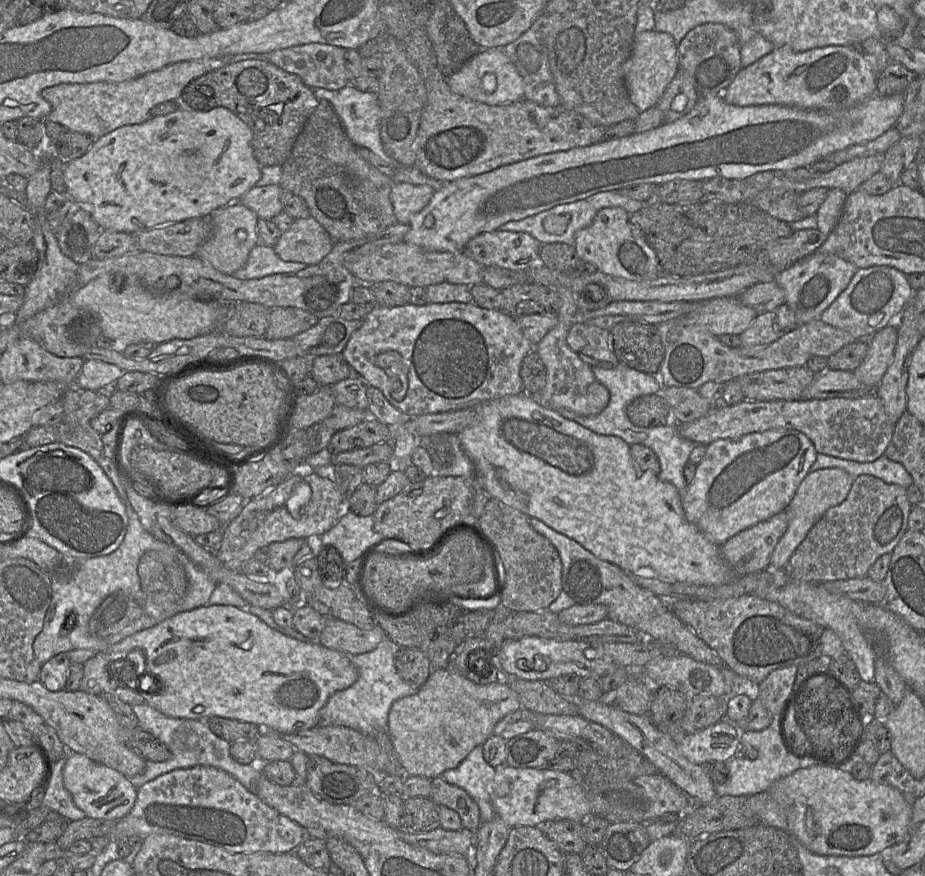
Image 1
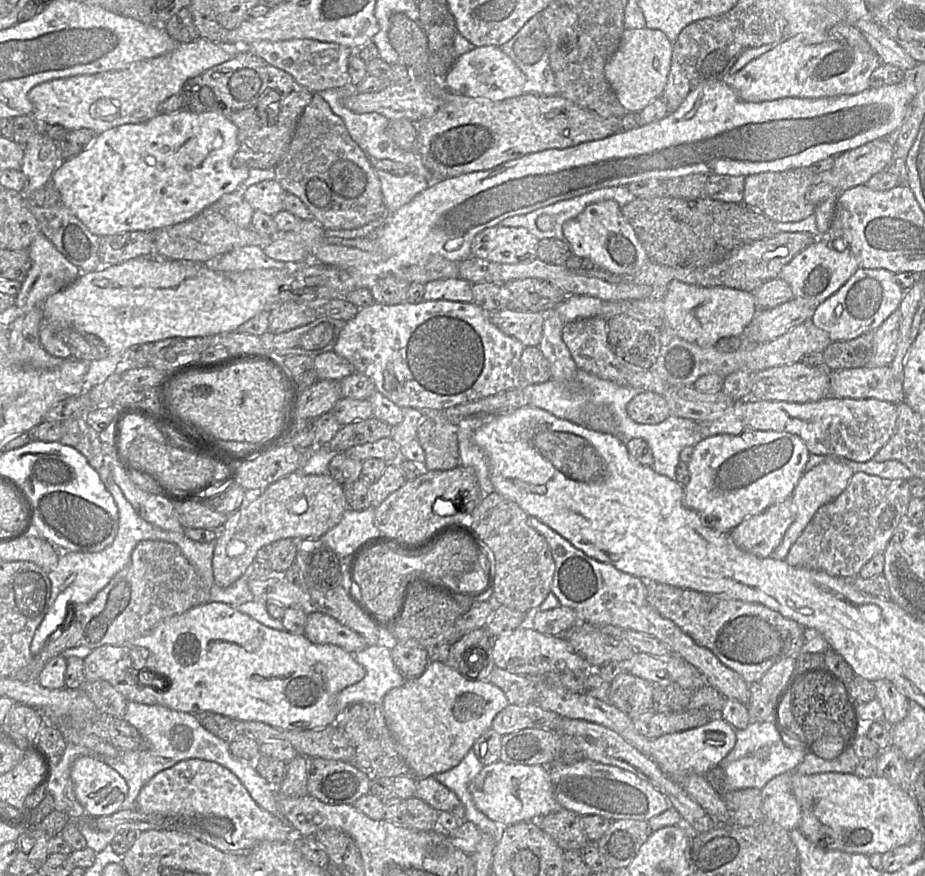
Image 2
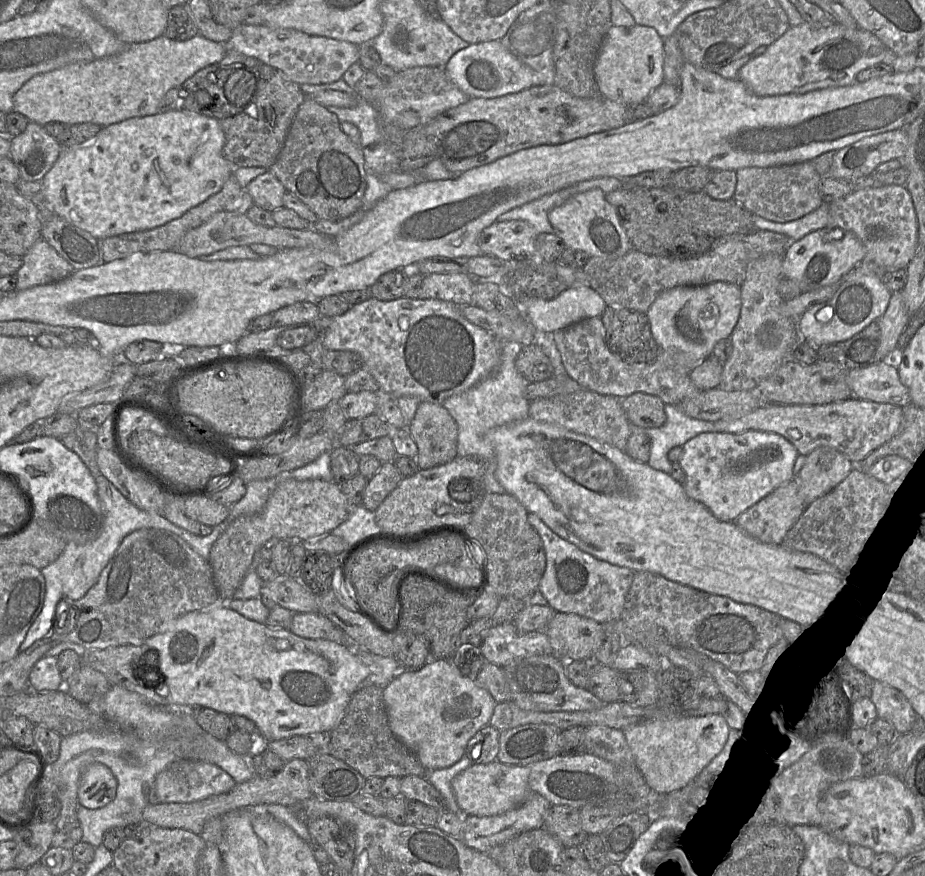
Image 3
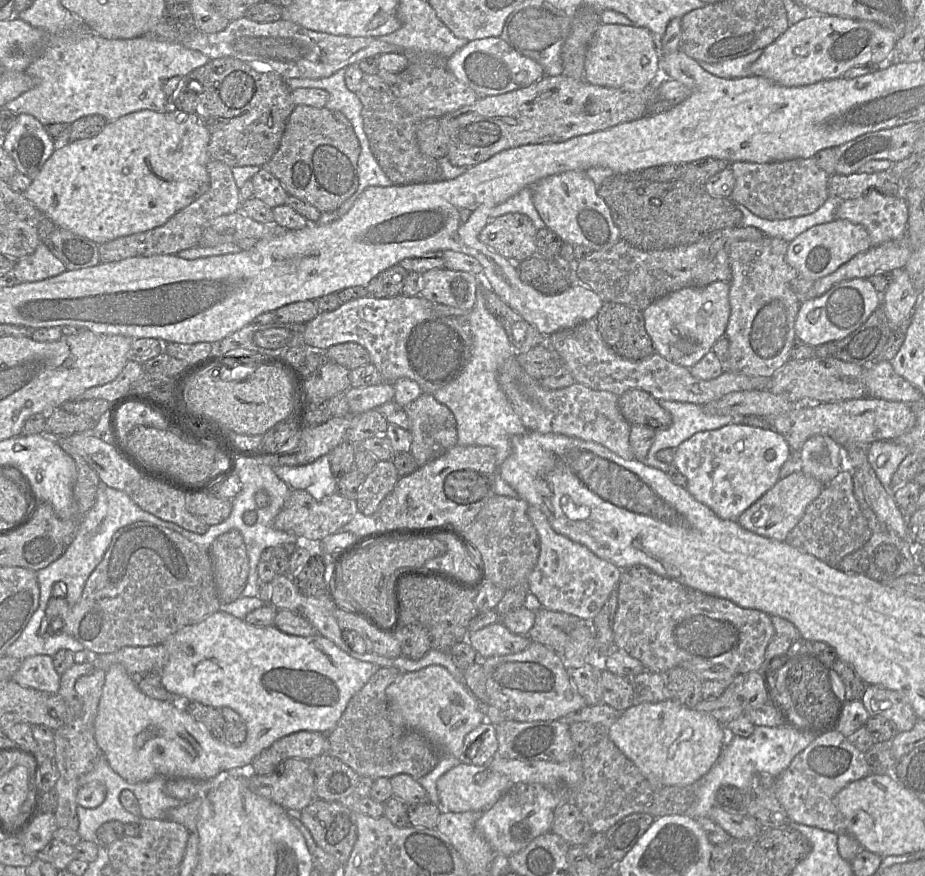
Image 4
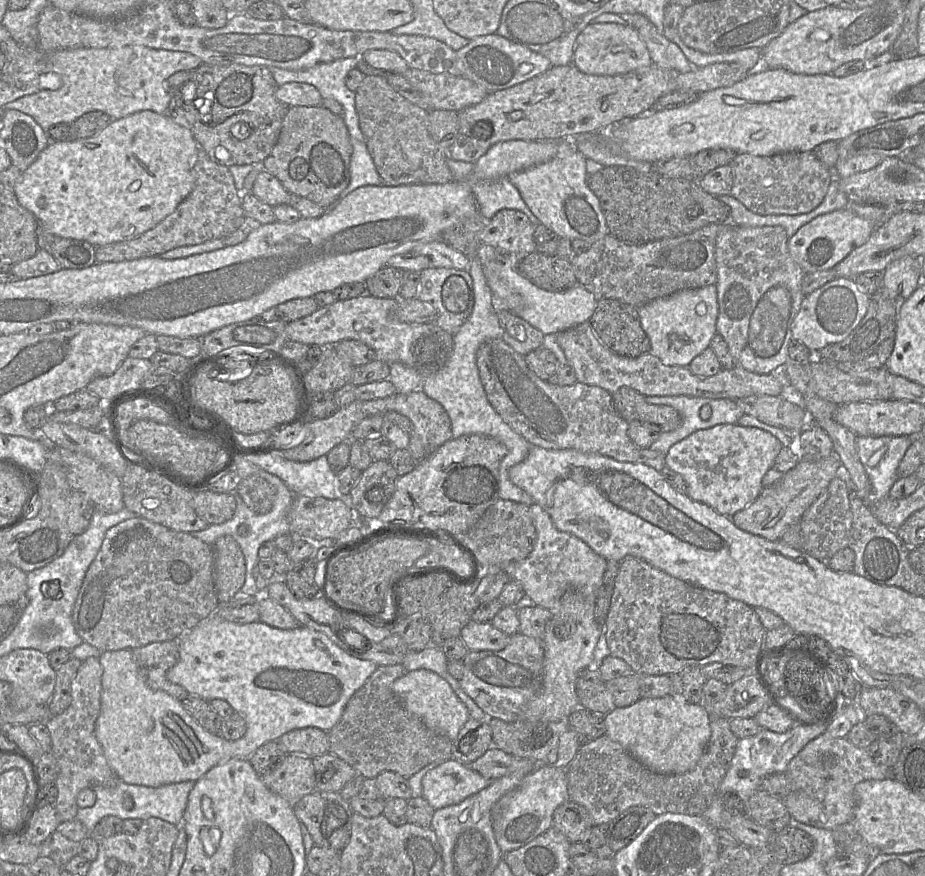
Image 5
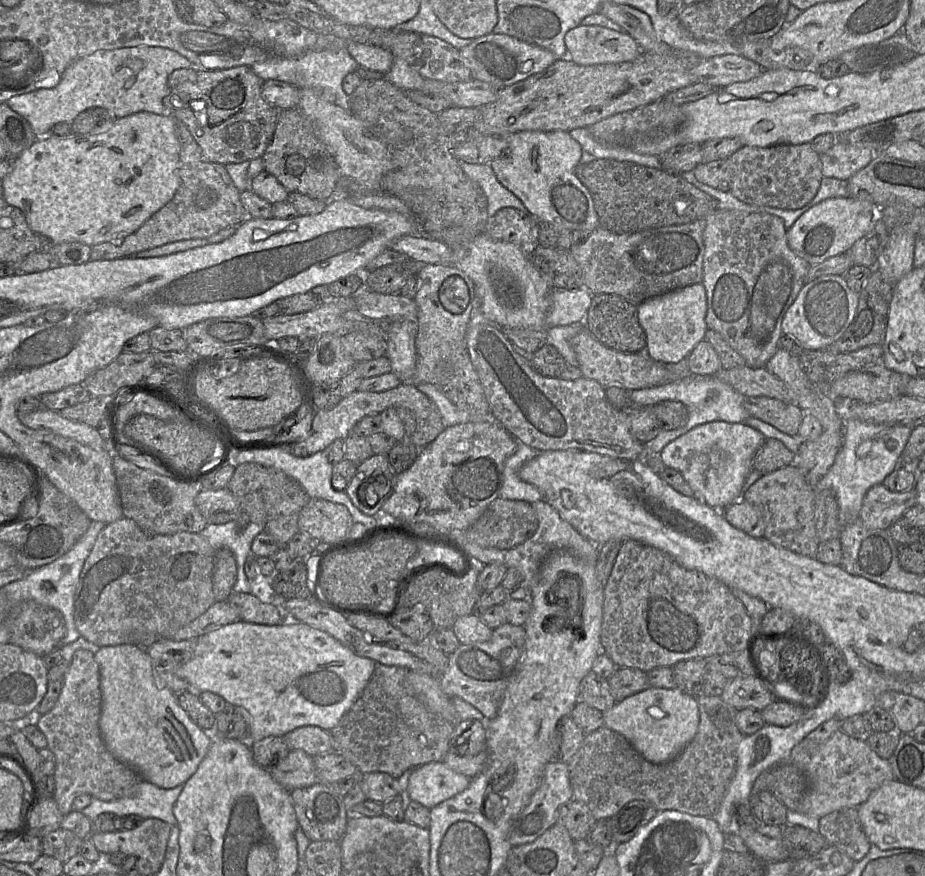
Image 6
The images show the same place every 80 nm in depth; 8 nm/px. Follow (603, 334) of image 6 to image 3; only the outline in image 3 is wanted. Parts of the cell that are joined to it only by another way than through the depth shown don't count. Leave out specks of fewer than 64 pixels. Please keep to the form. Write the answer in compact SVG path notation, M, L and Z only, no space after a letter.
M607 306L600 316L610 351L626 363L652 363L659 355L646 313Z

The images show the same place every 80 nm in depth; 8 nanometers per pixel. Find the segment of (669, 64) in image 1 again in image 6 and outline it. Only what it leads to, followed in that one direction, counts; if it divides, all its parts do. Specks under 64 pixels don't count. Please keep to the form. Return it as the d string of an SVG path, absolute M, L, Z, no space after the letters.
M579 25L565 35L567 57L582 66L617 64L637 59L642 50L627 32Z

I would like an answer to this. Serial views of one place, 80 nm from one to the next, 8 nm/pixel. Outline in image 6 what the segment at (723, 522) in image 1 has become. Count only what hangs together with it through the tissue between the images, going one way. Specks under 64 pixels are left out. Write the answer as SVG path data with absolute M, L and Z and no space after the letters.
M712 421L671 441L659 456L667 467L682 474L695 498L720 511L742 498L745 480L753 470L753 457L765 440L760 431L747 424Z

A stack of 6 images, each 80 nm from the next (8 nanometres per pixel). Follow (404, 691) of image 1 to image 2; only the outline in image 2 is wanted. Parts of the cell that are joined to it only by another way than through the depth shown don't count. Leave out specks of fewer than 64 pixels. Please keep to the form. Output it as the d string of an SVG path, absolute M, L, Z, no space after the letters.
M382 640L351 655L365 668L366 675L361 681L338 693L335 699L338 714L356 703L382 705L385 695L393 688L404 685L407 680L393 662L389 640Z

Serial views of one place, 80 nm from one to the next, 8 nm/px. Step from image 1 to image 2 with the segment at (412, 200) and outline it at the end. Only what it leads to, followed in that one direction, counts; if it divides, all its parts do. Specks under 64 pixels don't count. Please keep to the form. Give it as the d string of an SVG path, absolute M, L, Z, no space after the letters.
M376 169L376 174L381 183L384 204L388 214L394 213L430 187L425 178L413 173L393 175Z

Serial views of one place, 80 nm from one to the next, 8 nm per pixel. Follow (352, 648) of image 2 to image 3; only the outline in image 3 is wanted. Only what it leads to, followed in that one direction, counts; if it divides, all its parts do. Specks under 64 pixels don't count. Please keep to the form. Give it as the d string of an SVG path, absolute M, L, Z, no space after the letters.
M320 613L295 614L289 630L305 639L324 639L338 644L346 644L348 641L345 633Z

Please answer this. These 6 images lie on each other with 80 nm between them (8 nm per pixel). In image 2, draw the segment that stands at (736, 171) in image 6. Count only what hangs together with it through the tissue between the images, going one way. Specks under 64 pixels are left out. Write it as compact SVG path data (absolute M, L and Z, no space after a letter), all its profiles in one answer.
M809 167L784 171L767 171L746 176L744 179L743 203L775 222L798 222L815 211L815 206L806 199L807 191L813 186L814 172Z

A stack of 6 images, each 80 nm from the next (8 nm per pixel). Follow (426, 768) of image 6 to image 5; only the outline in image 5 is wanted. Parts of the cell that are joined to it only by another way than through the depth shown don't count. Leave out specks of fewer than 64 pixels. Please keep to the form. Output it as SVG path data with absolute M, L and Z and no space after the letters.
M447 759L422 778L422 798L436 810L461 803L491 781L462 762Z

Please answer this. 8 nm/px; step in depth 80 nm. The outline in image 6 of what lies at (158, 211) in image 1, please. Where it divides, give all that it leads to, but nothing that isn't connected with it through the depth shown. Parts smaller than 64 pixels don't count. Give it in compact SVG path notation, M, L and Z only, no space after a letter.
M151 112L114 119L104 131L93 135L40 137L13 159L12 171L1 181L4 199L22 211L36 235L52 243L78 242L92 247L117 242L138 230L174 197L181 184L180 149L177 120Z

